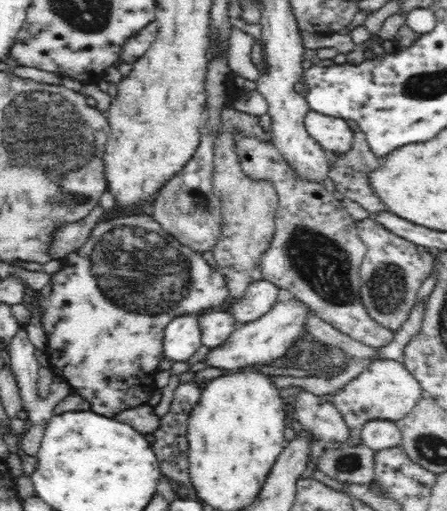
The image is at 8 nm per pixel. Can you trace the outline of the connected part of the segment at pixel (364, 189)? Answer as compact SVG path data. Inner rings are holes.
M358 127L354 130L354 142L351 146L351 151L348 151L340 159L333 158L331 160L331 168L328 176L334 182L336 190L344 194L344 198L358 202L371 215L379 212L385 212L386 207L382 204L381 199L377 198L372 188L370 188L369 174L377 170L381 166L381 161L378 160L367 146L366 136Z

